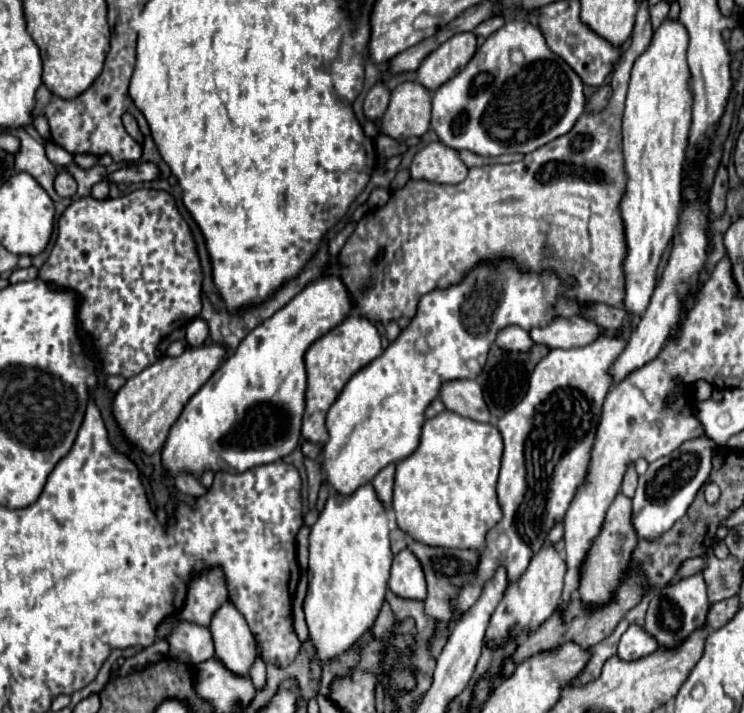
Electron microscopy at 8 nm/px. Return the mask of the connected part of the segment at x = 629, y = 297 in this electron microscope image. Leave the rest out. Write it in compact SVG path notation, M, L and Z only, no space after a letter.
M664 20L664 24L654 32L650 48L634 62L626 96L622 118L626 190L620 200L620 214L624 220L624 238L628 248L624 258L624 310L634 316L642 316L648 308L656 286L660 258L678 226L682 168L686 158L684 152L692 118L686 48L686 28L680 22Z

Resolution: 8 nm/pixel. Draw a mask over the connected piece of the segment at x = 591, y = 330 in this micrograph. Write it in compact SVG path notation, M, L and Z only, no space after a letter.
M574 314L570 318L554 316L548 326L532 328L530 338L536 344L544 344L548 348L576 348L594 342L602 332L606 330Z

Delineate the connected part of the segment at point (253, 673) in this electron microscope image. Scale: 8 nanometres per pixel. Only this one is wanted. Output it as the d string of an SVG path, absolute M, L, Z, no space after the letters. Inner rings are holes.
M260 652L256 654L256 660L254 660L252 668L250 668L250 680L254 682L256 688L262 688L264 682L266 682L266 662L262 660Z

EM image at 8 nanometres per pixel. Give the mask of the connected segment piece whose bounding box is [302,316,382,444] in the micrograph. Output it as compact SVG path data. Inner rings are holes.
M346 316L336 328L318 338L306 352L306 372L308 372L308 388L306 388L306 414L302 424L302 438L308 442L324 444L328 440L328 432L324 426L324 418L328 408L334 404L346 382L372 360L382 354L380 334L378 330L362 316Z

